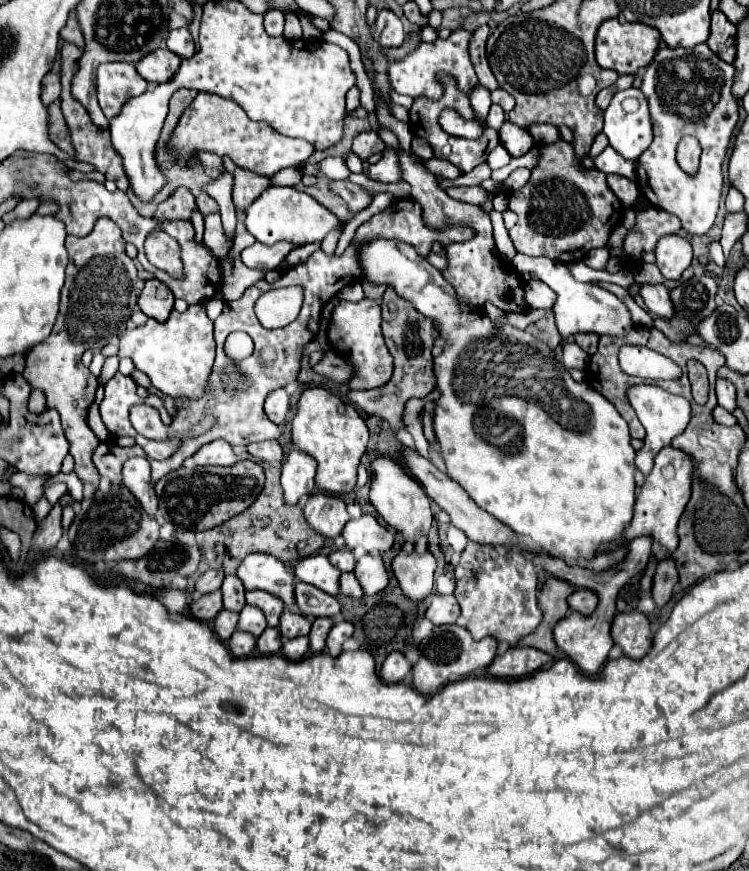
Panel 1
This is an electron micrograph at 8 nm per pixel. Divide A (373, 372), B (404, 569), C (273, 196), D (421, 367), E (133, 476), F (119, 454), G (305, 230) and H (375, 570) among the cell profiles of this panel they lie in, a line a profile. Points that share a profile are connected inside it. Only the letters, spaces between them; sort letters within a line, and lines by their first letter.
A
B
C G
D
E
F
H

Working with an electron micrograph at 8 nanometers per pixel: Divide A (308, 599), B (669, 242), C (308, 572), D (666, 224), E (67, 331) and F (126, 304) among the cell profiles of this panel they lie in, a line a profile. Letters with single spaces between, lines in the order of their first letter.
A
B
C
D
E F

